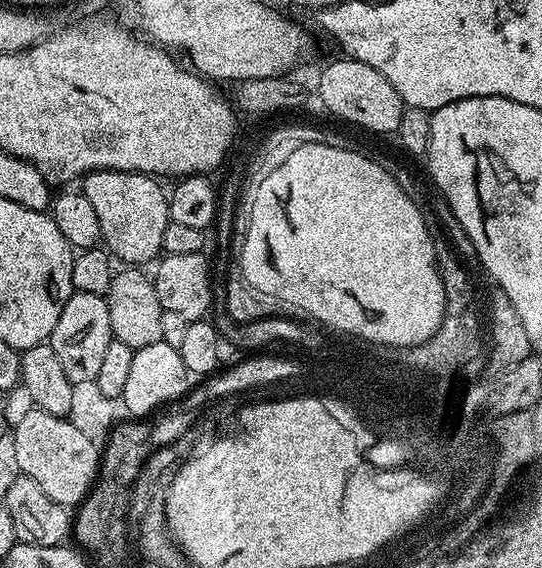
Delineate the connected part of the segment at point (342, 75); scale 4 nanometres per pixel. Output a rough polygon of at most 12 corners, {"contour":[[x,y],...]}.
{"contour":[[341,59],[318,77],[339,122],[397,134],[404,102],[368,63]]}

